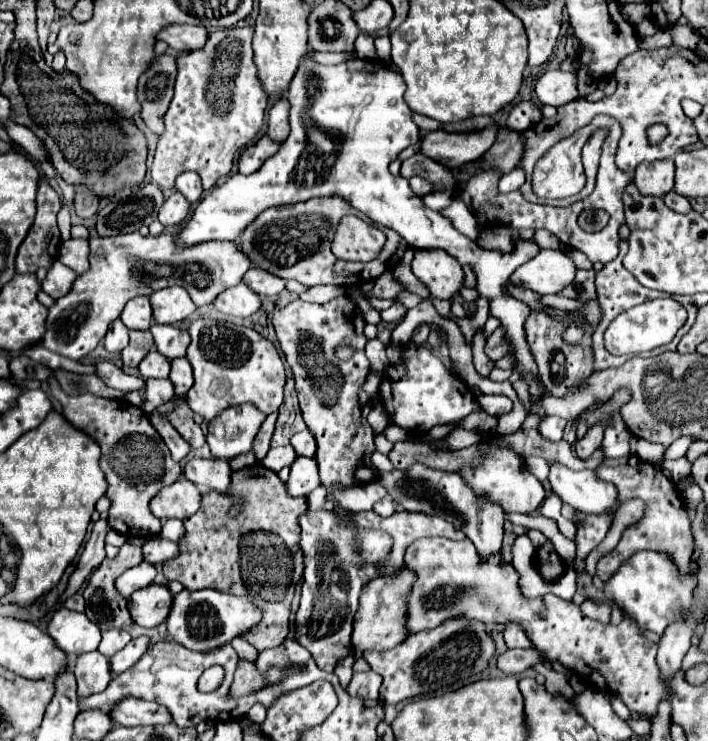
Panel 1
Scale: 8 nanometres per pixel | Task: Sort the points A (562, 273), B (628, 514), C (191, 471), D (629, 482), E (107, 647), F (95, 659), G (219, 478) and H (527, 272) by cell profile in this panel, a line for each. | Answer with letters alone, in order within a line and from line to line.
A H
B
C G
D
E
F

